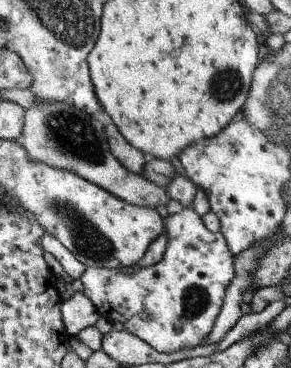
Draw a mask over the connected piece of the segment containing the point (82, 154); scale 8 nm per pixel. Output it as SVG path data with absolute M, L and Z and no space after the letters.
M40 101L23 111L23 127L17 143L23 147L27 159L45 163L51 169L71 171L125 203L151 207L154 210L169 203L170 197L165 190L146 181L142 175L129 173L113 157L105 139L103 125L93 115L77 111L75 106L63 101Z

